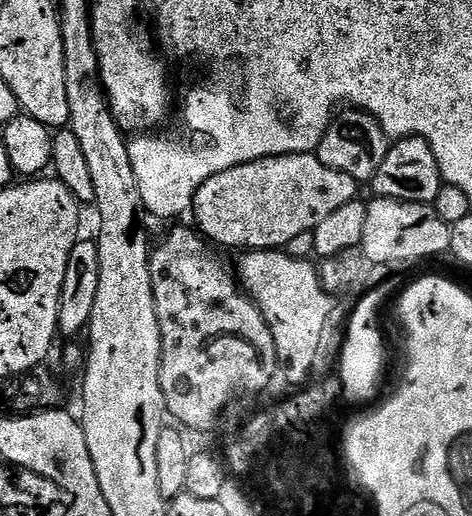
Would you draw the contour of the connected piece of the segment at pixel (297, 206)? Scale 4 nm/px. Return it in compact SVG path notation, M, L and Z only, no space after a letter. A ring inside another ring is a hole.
M303 152L262 158L234 166L230 170L222 170L222 174L214 174L214 178L202 182L194 205L194 224L209 241L217 240L228 248L280 250L294 242L298 234L315 232L318 222L324 221L329 214L334 214L338 206L346 206L346 202L357 199L357 187L357 177L326 166L316 154Z

